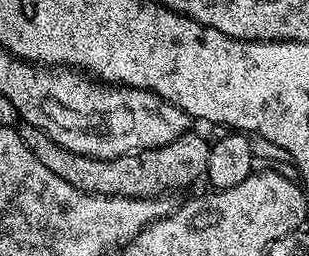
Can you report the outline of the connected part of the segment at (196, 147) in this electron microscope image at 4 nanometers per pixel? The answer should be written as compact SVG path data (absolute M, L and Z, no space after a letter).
M22 123L17 126L24 143L60 179L72 183L85 193L99 193L109 197L160 197L170 195L173 189L186 189L193 181L202 181L208 167L211 142L197 131L191 131L164 143L155 149L142 149L139 153L129 153L116 159L96 159L88 155L76 155L60 147L48 134L36 127Z

